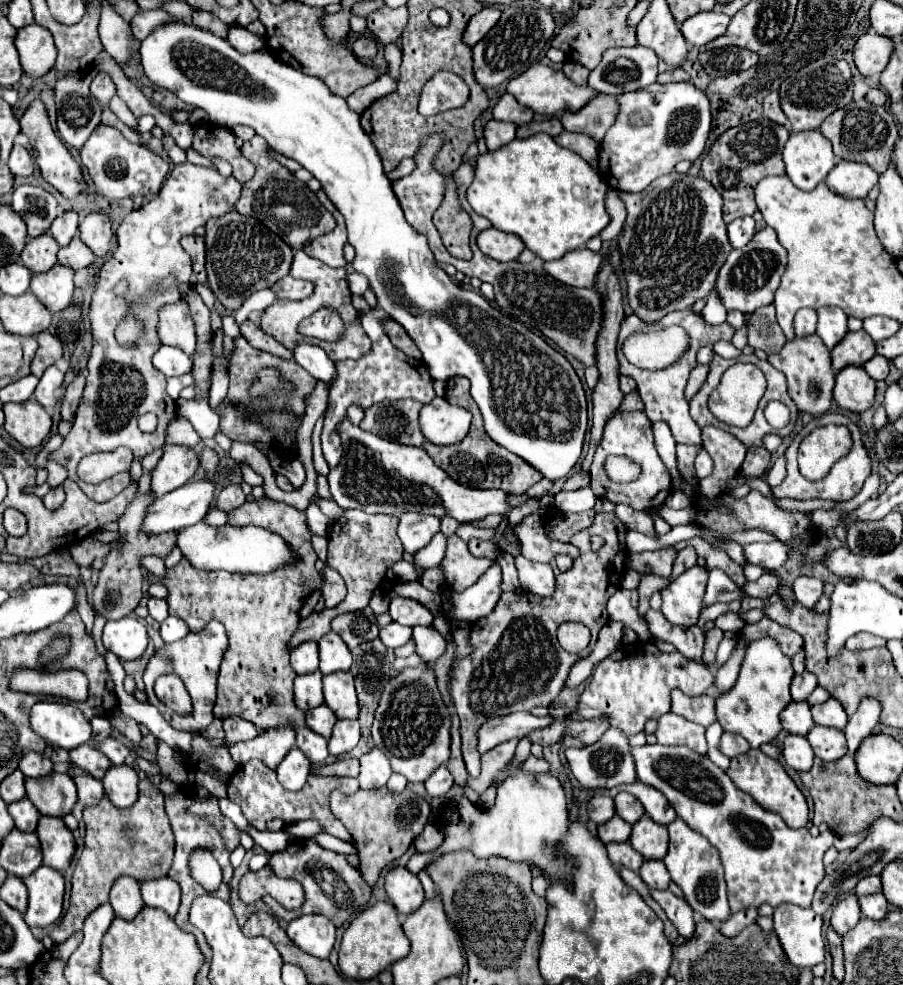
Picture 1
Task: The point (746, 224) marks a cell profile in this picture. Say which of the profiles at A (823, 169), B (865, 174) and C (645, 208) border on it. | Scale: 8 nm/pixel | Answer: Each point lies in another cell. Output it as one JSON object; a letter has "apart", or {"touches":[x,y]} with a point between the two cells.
{"A":"apart","B":"apart","C":{"touches":[728,237]}}

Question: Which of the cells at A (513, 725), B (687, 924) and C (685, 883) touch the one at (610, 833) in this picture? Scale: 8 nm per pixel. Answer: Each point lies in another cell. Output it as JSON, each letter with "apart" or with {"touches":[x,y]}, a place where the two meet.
{"A":"apart","B":"apart","C":"apart"}

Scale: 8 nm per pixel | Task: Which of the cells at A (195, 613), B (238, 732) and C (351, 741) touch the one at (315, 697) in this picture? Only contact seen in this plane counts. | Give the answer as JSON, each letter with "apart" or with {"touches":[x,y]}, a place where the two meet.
{"A":{"touches":[293,696]},"B":"apart","C":"apart"}

